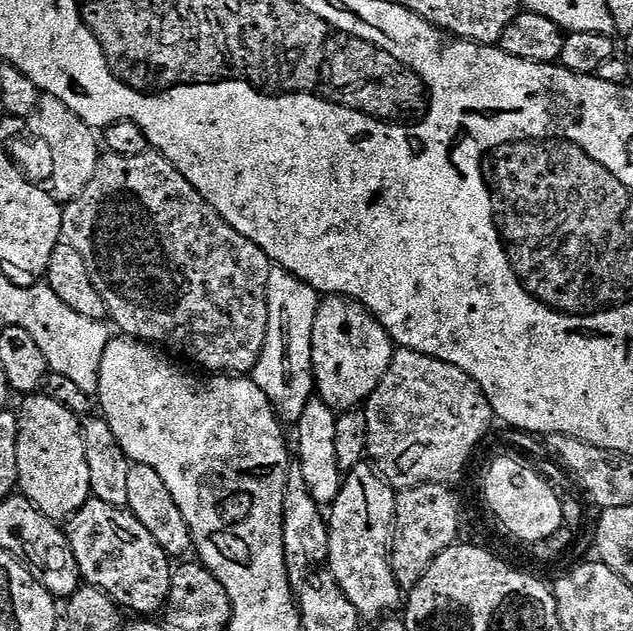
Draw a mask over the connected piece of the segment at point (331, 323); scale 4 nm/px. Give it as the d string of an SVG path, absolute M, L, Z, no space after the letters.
M326 296L317 310L312 331L313 373L318 394L339 411L364 404L378 387L394 350L395 344L386 328L361 303L347 296Z

